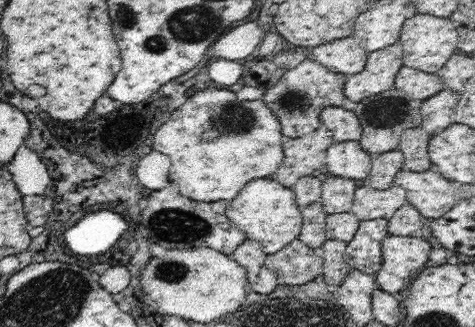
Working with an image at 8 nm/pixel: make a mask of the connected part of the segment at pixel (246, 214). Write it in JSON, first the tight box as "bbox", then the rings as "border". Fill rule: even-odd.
{"bbox":[226,177,302,256],"border":[[[270,177],[249,181],[249,185],[245,185],[237,197],[228,201],[226,215],[245,232],[246,238],[261,243],[267,256],[283,249],[302,230],[302,212],[297,205],[295,192]]]}

